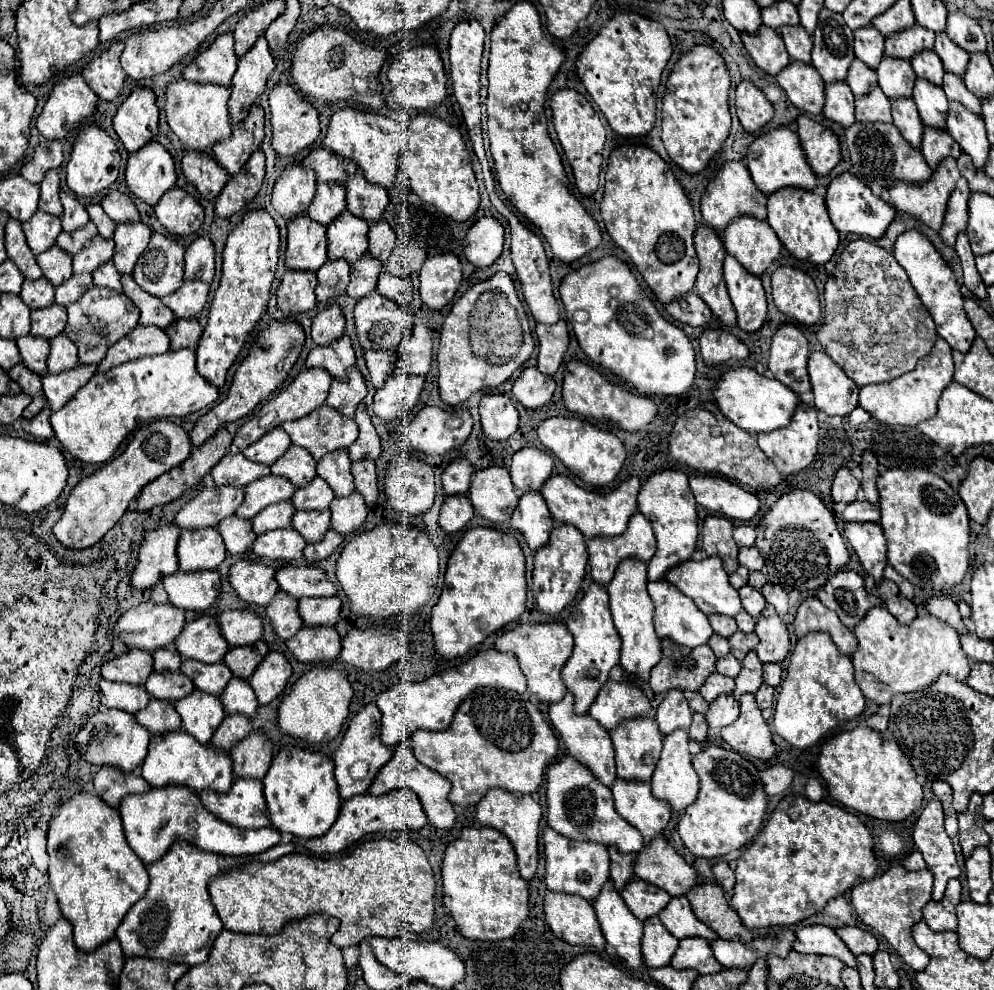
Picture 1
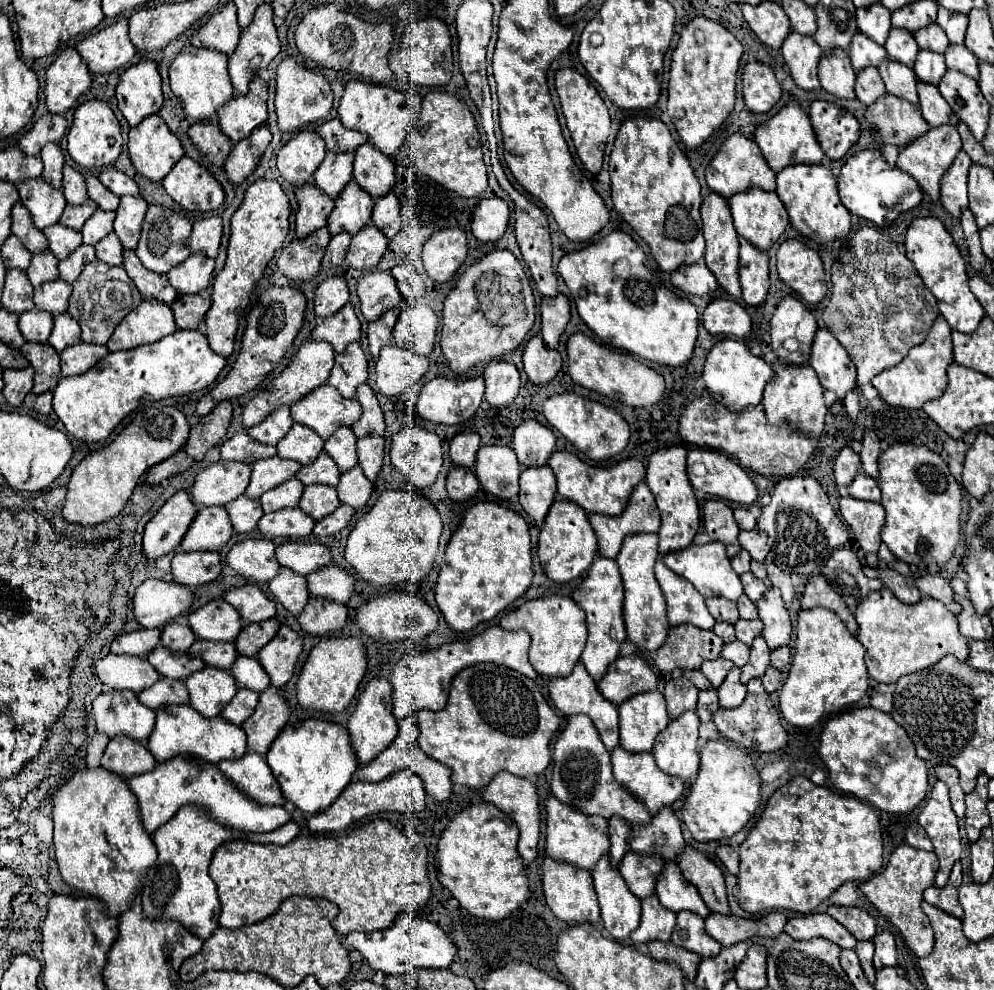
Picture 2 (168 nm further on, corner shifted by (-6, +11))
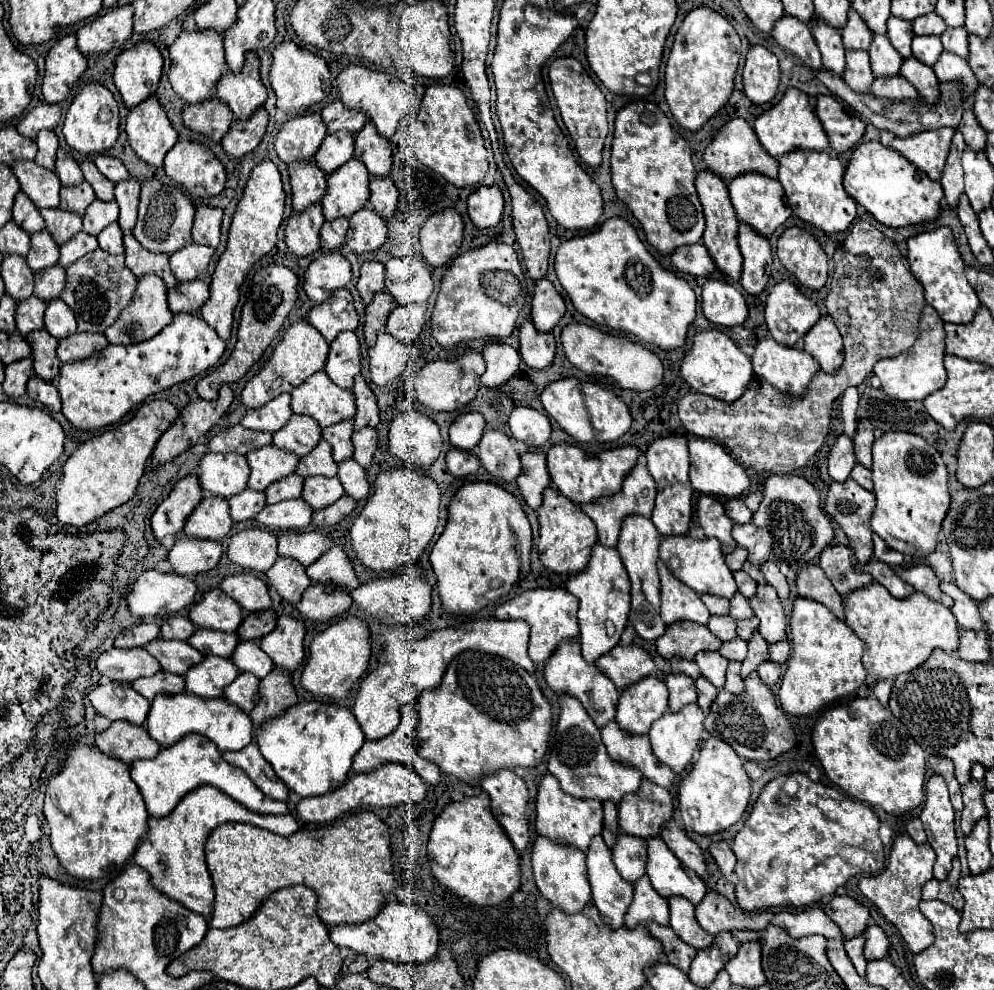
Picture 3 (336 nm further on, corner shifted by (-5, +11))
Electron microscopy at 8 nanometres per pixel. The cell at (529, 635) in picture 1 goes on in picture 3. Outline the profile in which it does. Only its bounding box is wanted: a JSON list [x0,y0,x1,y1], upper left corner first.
[497,589,579,663]

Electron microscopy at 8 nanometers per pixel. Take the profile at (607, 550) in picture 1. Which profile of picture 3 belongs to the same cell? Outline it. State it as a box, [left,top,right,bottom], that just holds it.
[581,465,655,547]

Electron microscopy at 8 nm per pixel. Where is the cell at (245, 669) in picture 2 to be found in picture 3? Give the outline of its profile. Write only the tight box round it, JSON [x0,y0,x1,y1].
[231,641,273,679]

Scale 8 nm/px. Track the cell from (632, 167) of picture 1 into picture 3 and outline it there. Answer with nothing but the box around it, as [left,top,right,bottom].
[611,101,705,255]

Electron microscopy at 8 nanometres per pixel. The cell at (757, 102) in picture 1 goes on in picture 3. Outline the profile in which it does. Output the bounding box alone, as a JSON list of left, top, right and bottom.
[743,45,779,105]

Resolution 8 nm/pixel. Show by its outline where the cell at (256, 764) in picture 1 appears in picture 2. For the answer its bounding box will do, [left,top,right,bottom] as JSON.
[242,687,290,753]

